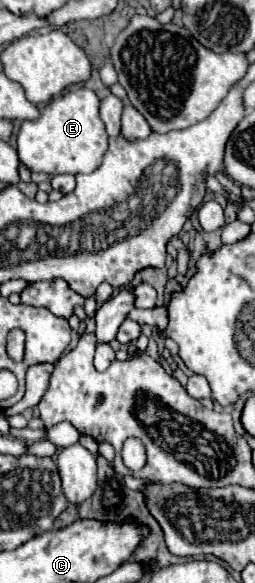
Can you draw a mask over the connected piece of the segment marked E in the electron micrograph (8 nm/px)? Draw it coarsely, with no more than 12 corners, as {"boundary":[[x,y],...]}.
{"boundary":[[72,89],[22,121],[18,159],[92,173],[108,149],[100,99]]}

